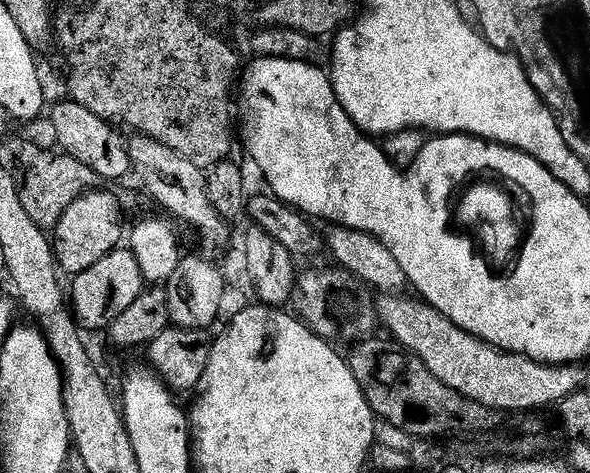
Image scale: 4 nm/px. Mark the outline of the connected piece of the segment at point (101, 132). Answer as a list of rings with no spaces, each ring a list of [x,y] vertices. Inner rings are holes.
[[[64,99],[53,109],[53,133],[57,136],[60,152],[79,159],[83,167],[91,167],[102,181],[121,181],[130,176],[133,164],[129,154],[129,143],[126,134],[110,122],[99,119],[87,107],[79,107],[72,99]]]

